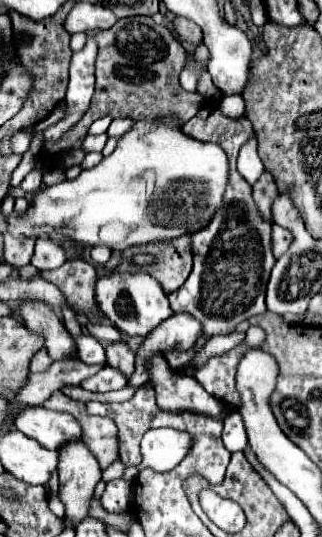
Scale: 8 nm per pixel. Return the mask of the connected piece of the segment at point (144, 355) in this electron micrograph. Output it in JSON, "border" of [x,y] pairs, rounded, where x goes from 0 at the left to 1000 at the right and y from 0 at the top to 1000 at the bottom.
{"border":[[[547,583],[528,598],[491,605],[429,646],[422,654],[422,691],[404,702],[398,717],[435,721],[466,706],[460,672],[484,661],[509,661],[522,654],[584,654],[602,646],[609,631],[621,628],[627,609],[621,601],[584,583]]]}

